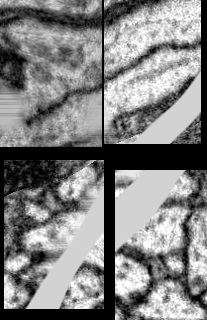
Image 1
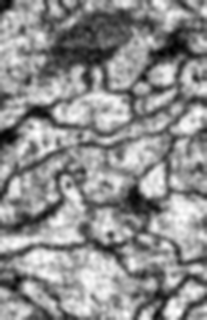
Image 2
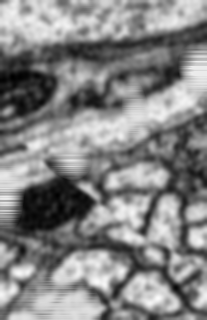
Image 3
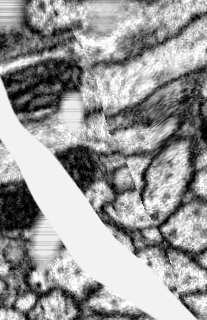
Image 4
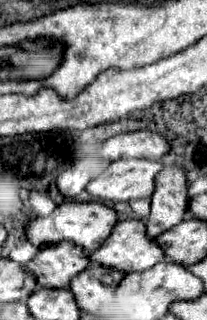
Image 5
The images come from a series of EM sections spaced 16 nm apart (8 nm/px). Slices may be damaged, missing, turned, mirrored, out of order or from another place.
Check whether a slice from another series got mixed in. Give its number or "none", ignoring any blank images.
2

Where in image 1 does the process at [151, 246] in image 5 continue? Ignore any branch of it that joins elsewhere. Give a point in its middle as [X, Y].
[170, 305]

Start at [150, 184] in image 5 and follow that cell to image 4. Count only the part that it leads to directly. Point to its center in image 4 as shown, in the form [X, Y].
[134, 211]

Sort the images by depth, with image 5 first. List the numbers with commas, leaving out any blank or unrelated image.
5, 1, 4, 3

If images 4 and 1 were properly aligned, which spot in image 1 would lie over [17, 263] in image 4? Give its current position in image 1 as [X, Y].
[13, 221]

